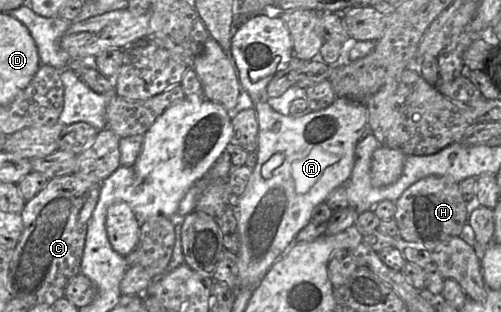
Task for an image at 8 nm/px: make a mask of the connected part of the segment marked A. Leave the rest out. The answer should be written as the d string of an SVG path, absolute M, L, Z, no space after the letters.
M337 96L327 108L301 117L283 115L264 101L257 102L255 110L259 125L257 162L236 211L240 240L237 253L239 287L246 288L255 288L275 261L286 253L298 232L311 221L314 207L325 202L336 187L347 183L354 164L355 147L360 138L369 133L366 128L368 110L363 102L354 98Z

